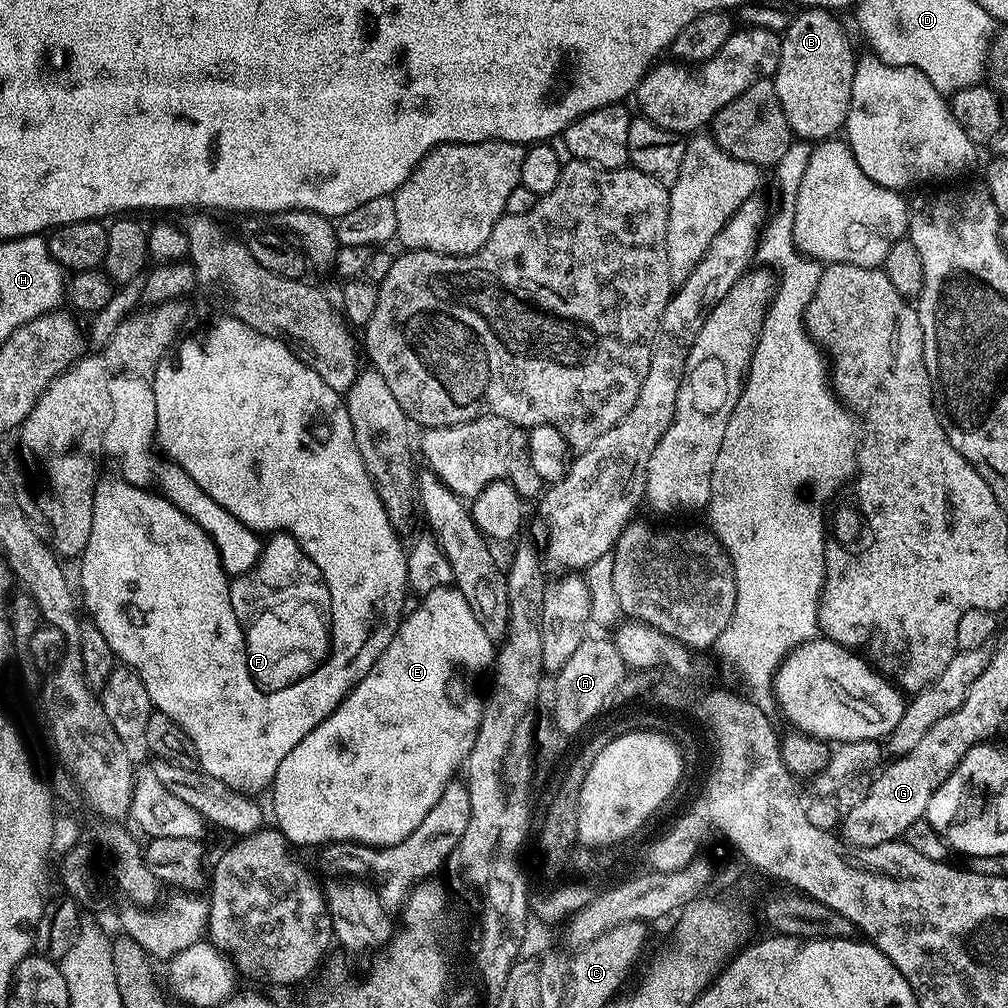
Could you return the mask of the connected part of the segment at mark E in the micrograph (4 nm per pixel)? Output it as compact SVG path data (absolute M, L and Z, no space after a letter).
M455 586L439 588L423 593L420 605L416 609L409 611L401 619L398 630L394 638L390 638L390 646L382 650L378 662L370 666L370 670L362 679L352 687L348 697L337 706L332 713L324 719L321 724L314 726L286 758L282 758L282 766L278 766L278 774L274 774L270 785L272 792L272 812L276 815L275 827L280 829L282 835L288 839L289 845L296 844L335 844L337 842L351 842L354 844L367 844L374 848L391 848L392 845L402 842L418 826L422 826L422 818L434 810L438 798L442 798L442 790L453 783L456 771L465 767L470 750L474 746L474 738L478 738L478 726L484 713L484 700L482 692L476 689L476 683L480 680L480 675L487 673L494 663L494 644L489 640L486 630L478 626L478 618L474 618L474 610L470 610L470 602L462 598L462 594Z

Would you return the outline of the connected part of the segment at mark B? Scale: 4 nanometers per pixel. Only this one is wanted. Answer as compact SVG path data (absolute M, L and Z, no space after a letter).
M809 8L807 10L800 10L797 16L791 17L789 26L782 33L782 39L780 41L780 61L776 67L776 74L774 77L774 83L778 90L778 102L782 102L782 110L786 114L788 119L788 125L792 128L793 133L801 141L804 142L823 142L829 138L835 137L836 132L845 127L848 122L848 111L850 110L850 90L852 89L852 83L854 82L854 74L856 73L856 62L858 59L857 53L852 53L852 44L848 41L848 36L844 33L844 28L835 20L831 11L822 8Z

